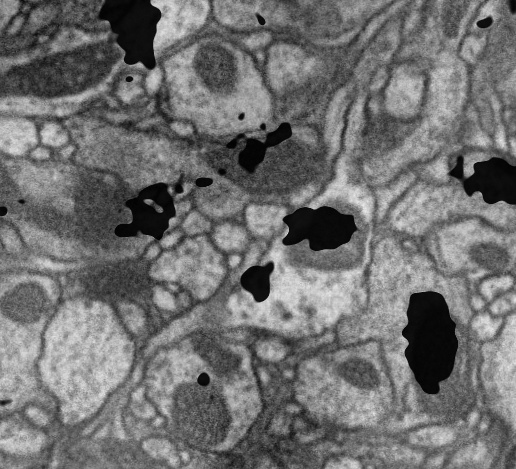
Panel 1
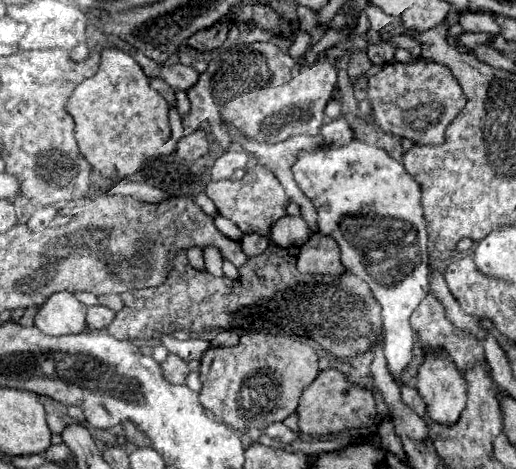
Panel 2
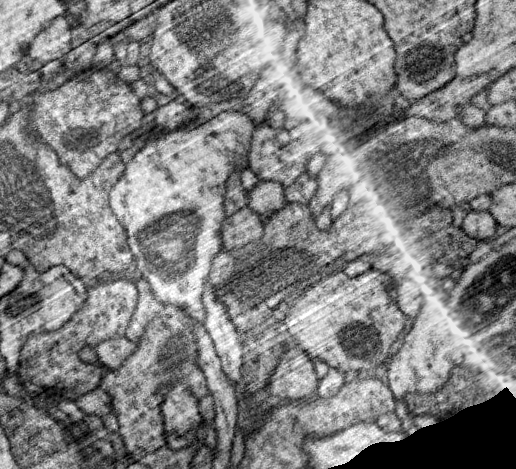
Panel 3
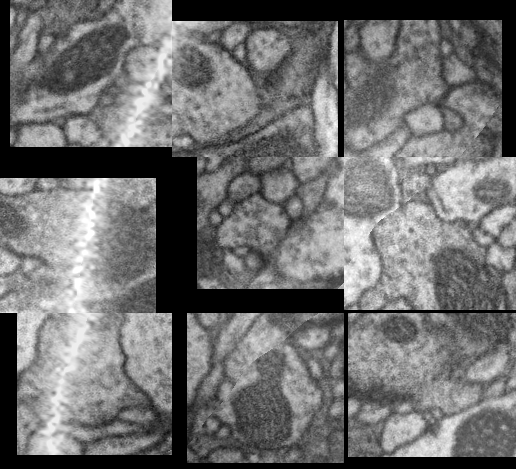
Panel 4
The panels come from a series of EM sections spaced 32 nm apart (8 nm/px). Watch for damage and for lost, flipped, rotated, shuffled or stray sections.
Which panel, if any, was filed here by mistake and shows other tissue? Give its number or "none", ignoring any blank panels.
none

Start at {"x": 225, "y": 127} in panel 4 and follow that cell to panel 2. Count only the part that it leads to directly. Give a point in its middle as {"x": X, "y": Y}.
{"x": 260, "y": 381}

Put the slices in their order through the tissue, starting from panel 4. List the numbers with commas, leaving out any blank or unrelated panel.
4, 3, 1, 2

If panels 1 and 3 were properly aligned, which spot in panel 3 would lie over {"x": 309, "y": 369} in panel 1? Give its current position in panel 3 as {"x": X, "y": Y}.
{"x": 130, "y": 118}

